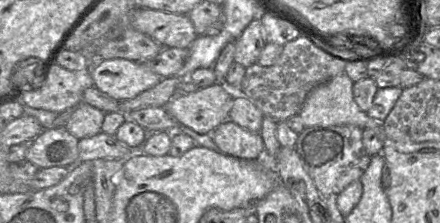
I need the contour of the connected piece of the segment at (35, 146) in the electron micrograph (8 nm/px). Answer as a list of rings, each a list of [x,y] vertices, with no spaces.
[[[64,127],[43,129],[29,143],[25,159],[38,168],[67,167],[79,160],[78,142]]]

